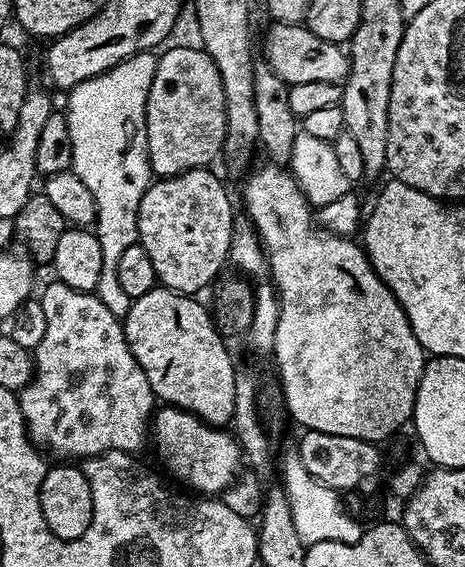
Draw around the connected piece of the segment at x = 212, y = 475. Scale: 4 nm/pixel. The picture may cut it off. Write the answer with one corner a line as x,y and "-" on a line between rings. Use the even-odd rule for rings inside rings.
161,406
150,424
150,439
156,442
156,455
172,475
193,487
196,493
216,497
228,490
241,474
242,452
235,434
204,423
180,407
-
196,490
196,491
195,491

